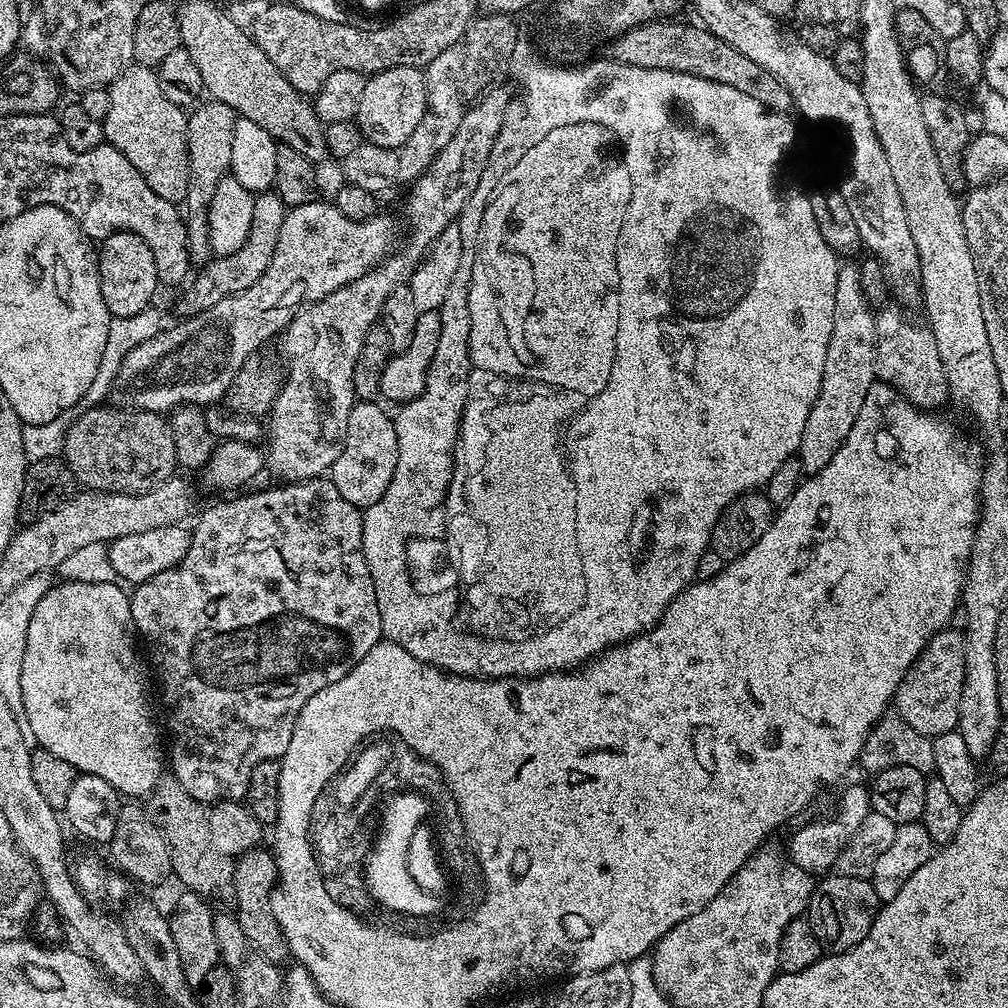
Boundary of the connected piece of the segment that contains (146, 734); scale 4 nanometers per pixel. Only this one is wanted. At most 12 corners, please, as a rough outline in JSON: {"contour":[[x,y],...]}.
{"contour":[[119,583],[30,620],[31,739],[144,798],[166,752]]}

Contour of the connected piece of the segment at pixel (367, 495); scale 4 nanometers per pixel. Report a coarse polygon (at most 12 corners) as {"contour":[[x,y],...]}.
{"contour":[[376,402],[353,406],[330,469],[361,510],[398,466],[396,421]]}

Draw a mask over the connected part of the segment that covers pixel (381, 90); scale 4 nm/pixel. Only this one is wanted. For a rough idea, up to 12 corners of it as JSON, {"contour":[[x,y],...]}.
{"contour":[[419,68],[364,81],[355,122],[365,141],[400,149],[428,95]]}

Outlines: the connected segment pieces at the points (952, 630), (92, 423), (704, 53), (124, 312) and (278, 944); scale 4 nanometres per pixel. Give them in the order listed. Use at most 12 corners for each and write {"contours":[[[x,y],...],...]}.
{"contours":[[[964,634],[929,640],[895,715],[929,738],[957,731]],[[97,406],[62,456],[89,491],[144,493],[179,464],[159,412]],[[657,18],[607,45],[607,59],[734,86],[793,111],[770,70],[695,23]],[[133,232],[99,241],[102,302],[130,318],[161,287],[154,250]],[[257,846],[238,858],[230,892],[242,934],[273,962],[288,960],[274,918],[276,857]]]}

